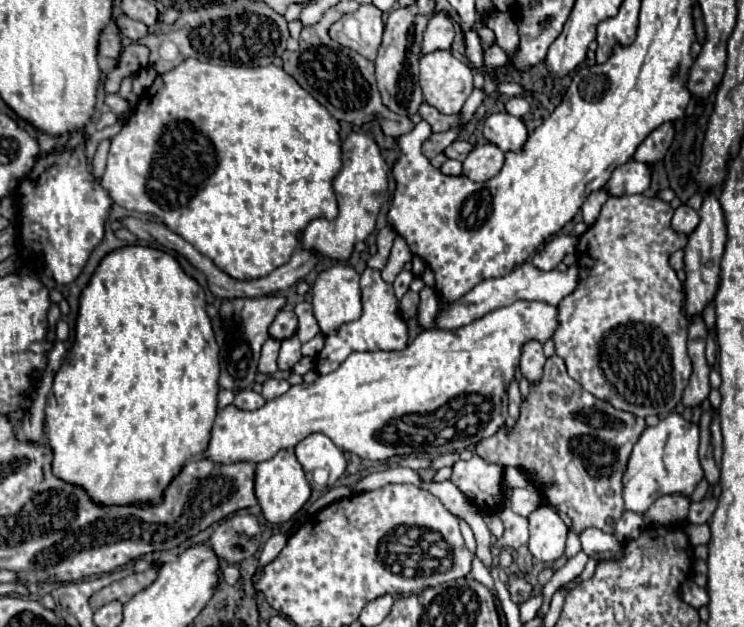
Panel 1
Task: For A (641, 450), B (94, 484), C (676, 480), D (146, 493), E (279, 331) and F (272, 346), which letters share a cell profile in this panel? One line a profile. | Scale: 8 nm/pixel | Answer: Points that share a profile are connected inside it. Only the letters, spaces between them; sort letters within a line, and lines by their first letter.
A C
B D
E
F

